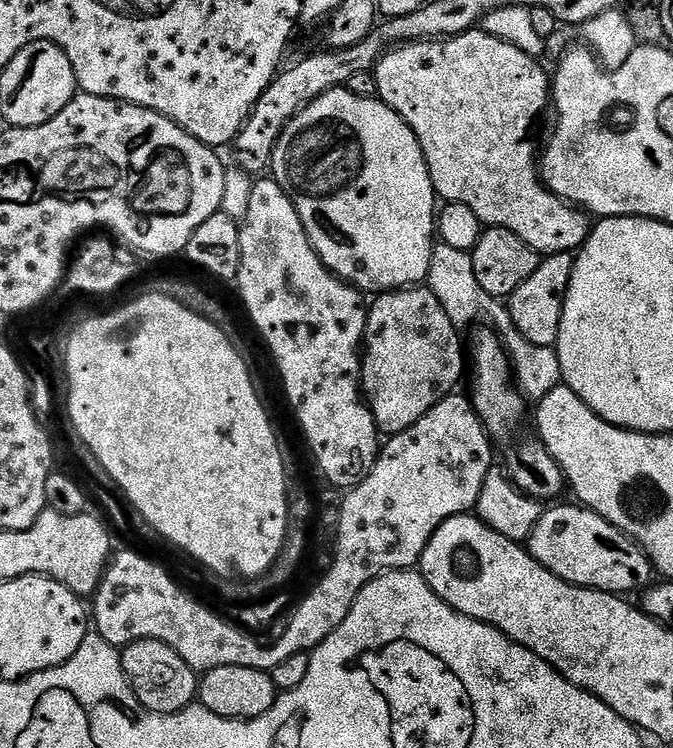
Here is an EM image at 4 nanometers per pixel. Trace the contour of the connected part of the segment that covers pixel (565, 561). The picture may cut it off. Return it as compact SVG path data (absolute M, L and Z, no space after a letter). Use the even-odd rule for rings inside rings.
M557 503L552 506L557 508L549 507L544 511L526 542L531 556L550 570L550 574L579 588L629 594L649 587L654 580L654 569L646 553L630 537L606 522L606 518L579 503L571 503Z

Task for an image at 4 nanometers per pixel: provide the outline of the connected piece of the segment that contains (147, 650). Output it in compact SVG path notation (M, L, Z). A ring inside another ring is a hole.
M135 640L127 644L120 654L122 670L126 674L128 684L140 700L143 708L149 712L157 712L165 716L180 712L193 703L198 696L198 673L170 646L157 640Z

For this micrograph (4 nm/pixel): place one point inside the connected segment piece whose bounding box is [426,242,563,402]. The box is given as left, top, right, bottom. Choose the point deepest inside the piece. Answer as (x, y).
(451, 279)

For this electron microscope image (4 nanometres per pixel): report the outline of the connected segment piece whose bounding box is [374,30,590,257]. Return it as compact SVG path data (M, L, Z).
M473 30L464 32L460 36L449 36L434 40L416 40L412 44L393 47L381 56L380 62L376 65L374 71L376 73L376 90L379 99L383 100L385 104L389 104L408 123L410 130L414 130L414 134L422 146L426 166L430 170L430 182L434 186L437 197L444 202L470 206L470 210L474 210L474 214L478 214L481 225L510 230L514 234L518 234L518 238L522 238L522 242L526 242L526 246L530 246L535 252L539 252L541 257L546 257L559 252L575 253L581 248L590 231L590 220L581 209L553 194L546 187L540 175L538 148L536 152L536 140L532 137L532 131L535 130L540 115L547 108L549 111L550 108L550 76L549 73L544 73L544 68L540 63L541 61L537 57L518 50L518 46L514 46L510 42L499 40L496 36L491 36L489 32L483 30Z

